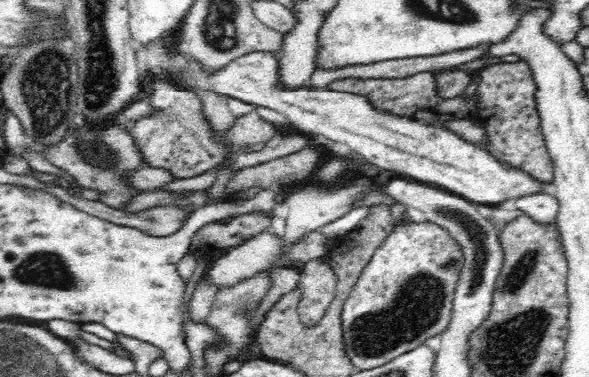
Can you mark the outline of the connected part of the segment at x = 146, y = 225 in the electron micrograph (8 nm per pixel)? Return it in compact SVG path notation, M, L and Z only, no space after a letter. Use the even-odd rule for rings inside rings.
M32 179L32 183L28 183L26 187L46 191L46 193L50 193L52 197L58 197L60 201L68 201L68 205L76 205L76 209L82 209L84 213L90 213L90 215L94 215L94 217L112 221L112 223L116 223L116 225L140 229L142 233L146 233L146 235L150 235L150 237L168 237L168 235L178 233L178 231L186 225L186 221L190 219L190 215L194 213L194 211L190 211L190 209L184 209L184 207L178 205L178 203L168 203L168 205L164 203L164 205L154 205L154 207L148 207L148 209L142 209L142 211L136 211L136 213L128 213L126 209L124 209L124 211L112 209L112 207L104 205L102 201L88 201L88 199L82 199L82 197L72 197L64 187L46 187L46 185L42 185L42 183L36 181L36 179Z

